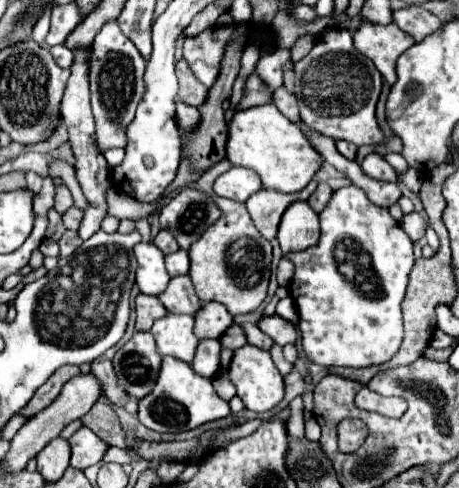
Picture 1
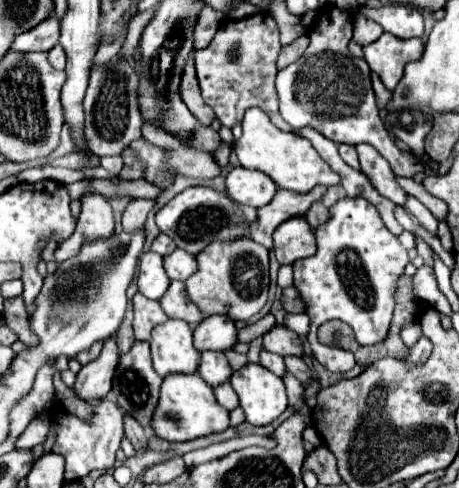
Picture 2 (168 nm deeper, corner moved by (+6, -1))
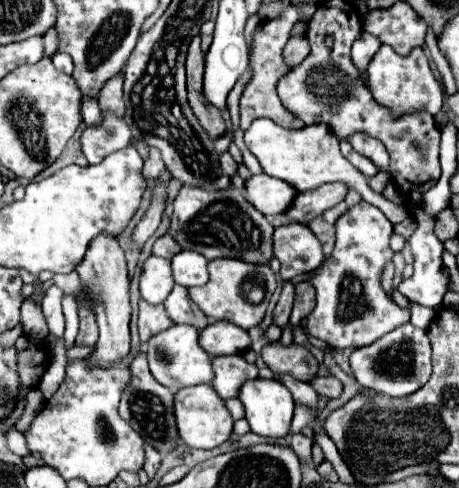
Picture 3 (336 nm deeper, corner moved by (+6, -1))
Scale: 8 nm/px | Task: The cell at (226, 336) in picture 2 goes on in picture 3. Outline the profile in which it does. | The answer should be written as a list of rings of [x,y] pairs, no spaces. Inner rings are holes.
[[[212,322],[208,324],[200,334],[200,346],[210,356],[230,356],[230,354],[242,354],[250,348],[250,336],[240,326],[234,326],[232,322]]]

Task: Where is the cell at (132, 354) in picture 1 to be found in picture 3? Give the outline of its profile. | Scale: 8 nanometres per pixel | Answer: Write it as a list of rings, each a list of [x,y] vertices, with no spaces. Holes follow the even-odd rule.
[[[138,354],[132,360],[132,382],[122,394],[118,412],[144,438],[144,442],[156,448],[162,456],[170,454],[180,444],[180,434],[176,434],[176,418],[172,414],[172,398],[174,398],[174,392],[170,392],[166,386],[160,386],[152,378],[148,370],[146,354]]]

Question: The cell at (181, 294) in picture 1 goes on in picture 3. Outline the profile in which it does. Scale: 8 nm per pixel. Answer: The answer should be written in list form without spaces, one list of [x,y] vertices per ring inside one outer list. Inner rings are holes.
[[[174,286],[170,296],[164,302],[164,308],[168,316],[174,320],[174,324],[190,324],[198,330],[204,330],[208,326],[208,318],[202,314],[202,310],[190,300],[188,290],[184,286]]]

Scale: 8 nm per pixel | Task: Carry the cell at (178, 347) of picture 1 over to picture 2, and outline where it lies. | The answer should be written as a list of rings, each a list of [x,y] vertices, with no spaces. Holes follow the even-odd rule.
[[[166,320],[154,326],[152,338],[152,362],[160,376],[182,372],[192,374],[198,368],[200,352],[192,344],[192,330],[184,320]]]

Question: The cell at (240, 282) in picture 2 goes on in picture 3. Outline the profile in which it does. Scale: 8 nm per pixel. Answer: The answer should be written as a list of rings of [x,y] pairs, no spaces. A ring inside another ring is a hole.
[[[218,258],[218,260],[208,262],[208,272],[210,272],[210,280],[206,286],[188,288],[190,298],[198,304],[198,308],[210,320],[228,320],[244,330],[258,326],[266,314],[270,296],[276,288],[276,276],[270,270],[270,266],[254,266],[254,264],[242,262],[242,260],[234,260],[234,258]],[[252,284],[258,284],[264,290],[264,300],[260,304],[252,304],[248,300],[248,290],[252,288]]]

